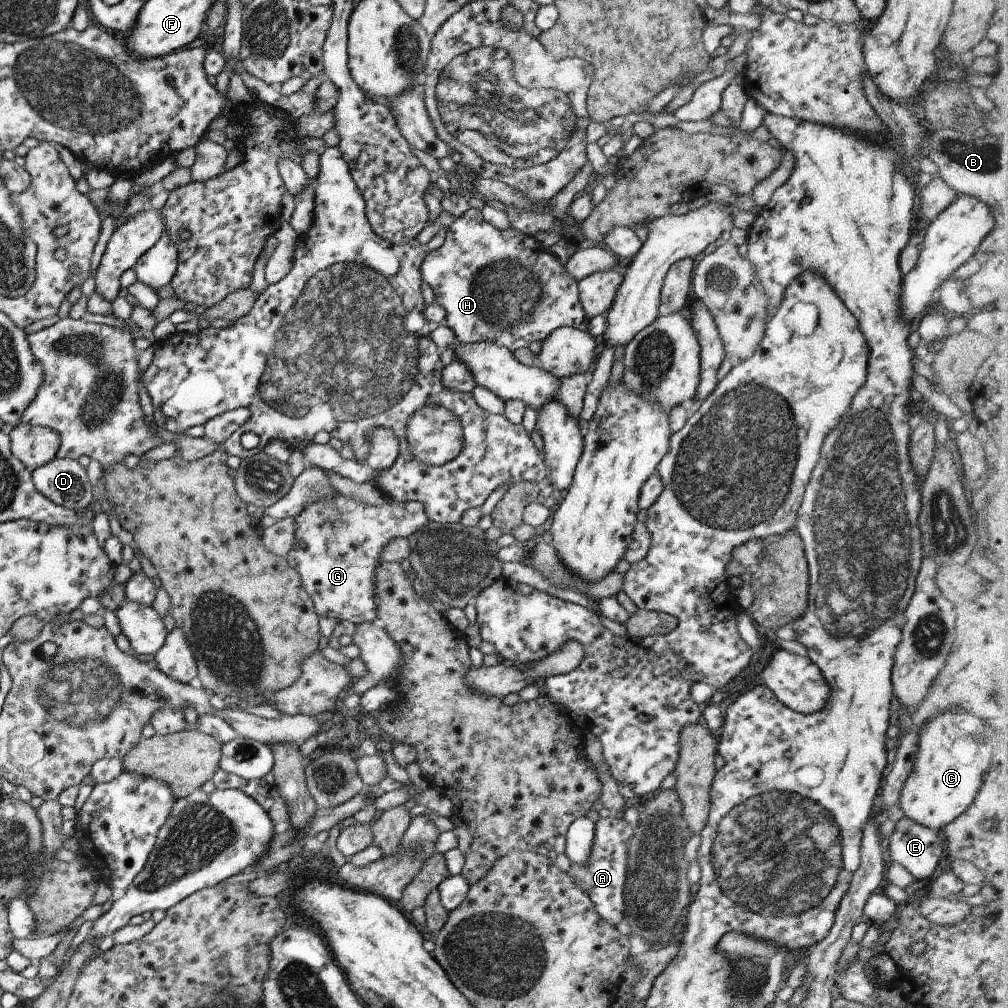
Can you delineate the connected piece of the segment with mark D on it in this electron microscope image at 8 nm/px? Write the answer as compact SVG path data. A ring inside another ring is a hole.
M55 456L30 473L37 492L57 506L76 511L87 508L93 500L85 468L75 459Z

